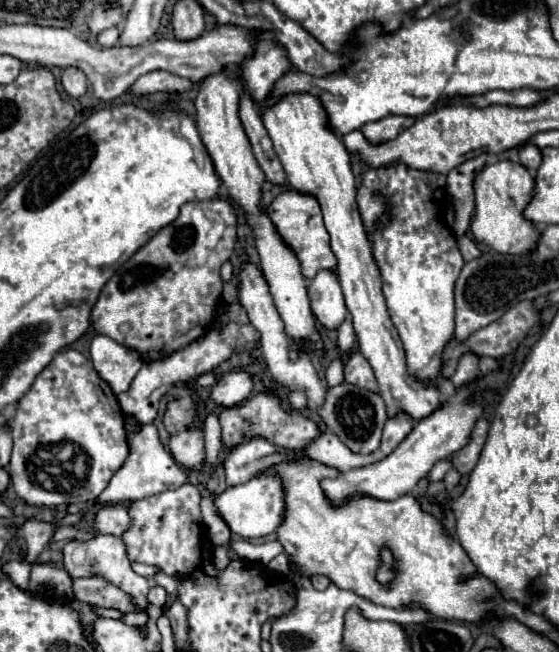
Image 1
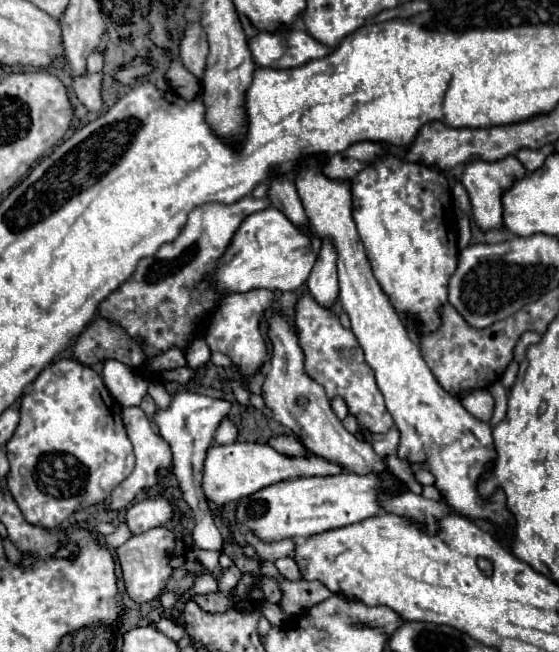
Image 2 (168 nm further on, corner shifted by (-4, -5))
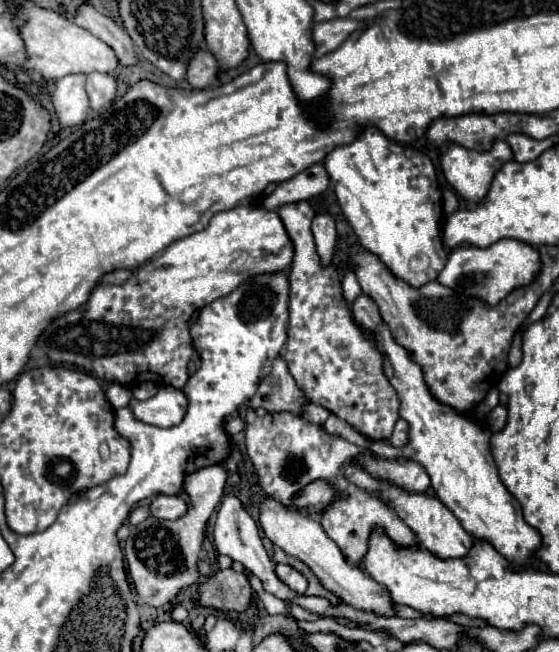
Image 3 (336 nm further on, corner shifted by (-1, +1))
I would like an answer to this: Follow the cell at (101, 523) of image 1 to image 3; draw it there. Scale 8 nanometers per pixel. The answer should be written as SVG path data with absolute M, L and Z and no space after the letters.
M158 494L150 502L150 516L156 518L166 518L166 520L176 520L186 512L186 502L180 496L168 496L168 494Z

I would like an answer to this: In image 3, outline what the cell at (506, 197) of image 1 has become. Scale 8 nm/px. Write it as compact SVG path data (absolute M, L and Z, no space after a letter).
M496 140L494 146L488 152L478 152L478 150L468 150L460 144L450 144L446 148L446 152L442 154L442 172L446 176L446 180L454 186L454 190L466 200L466 202L474 202L480 204L480 200L484 200L484 196L488 194L488 184L492 184L492 176L502 168L502 164L506 164L508 160L514 160L510 146L504 140Z

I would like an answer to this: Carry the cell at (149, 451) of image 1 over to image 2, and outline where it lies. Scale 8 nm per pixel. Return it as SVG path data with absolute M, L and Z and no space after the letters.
M229 444L229 446L211 446L207 450L205 460L205 474L203 474L203 490L207 500L215 504L227 504L233 500L247 498L261 488L271 484L299 478L299 476L327 476L339 474L339 466L327 466L323 458L315 458L315 454L307 452L303 458L287 458L277 450L271 450L267 444Z

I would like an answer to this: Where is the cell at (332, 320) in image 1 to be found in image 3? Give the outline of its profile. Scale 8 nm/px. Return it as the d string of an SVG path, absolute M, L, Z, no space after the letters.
M316 214L312 220L312 234L316 240L316 252L320 256L320 264L322 266L330 266L334 250L336 250L336 226L334 226L334 218L330 214Z

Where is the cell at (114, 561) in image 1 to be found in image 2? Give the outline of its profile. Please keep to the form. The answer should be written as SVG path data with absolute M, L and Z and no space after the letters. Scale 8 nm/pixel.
M161 526L161 528L151 528L143 534L137 534L137 536L129 538L121 548L117 548L117 558L123 568L125 588L137 604L153 602L165 590L165 584L173 574L173 568L169 564L169 554L175 552L177 538L179 538L179 532Z

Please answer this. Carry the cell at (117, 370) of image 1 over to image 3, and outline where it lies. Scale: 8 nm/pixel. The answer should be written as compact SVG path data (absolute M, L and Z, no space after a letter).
M116 380L108 382L108 388L106 388L106 398L108 402L114 406L114 408L124 408L130 404L132 400L132 390Z

